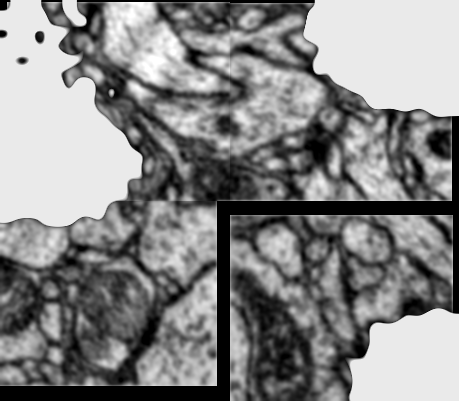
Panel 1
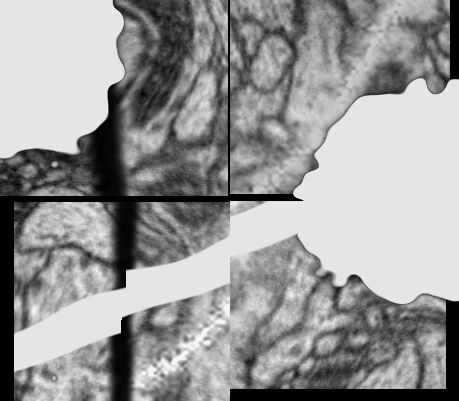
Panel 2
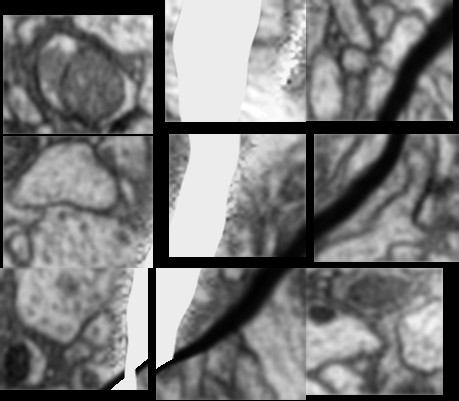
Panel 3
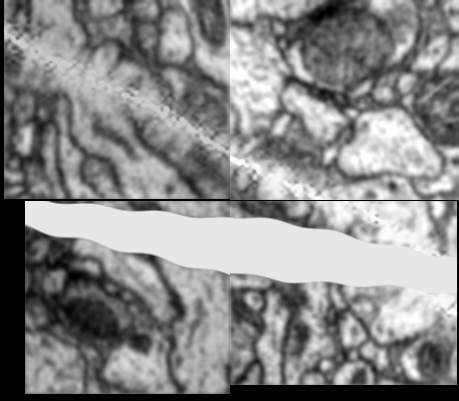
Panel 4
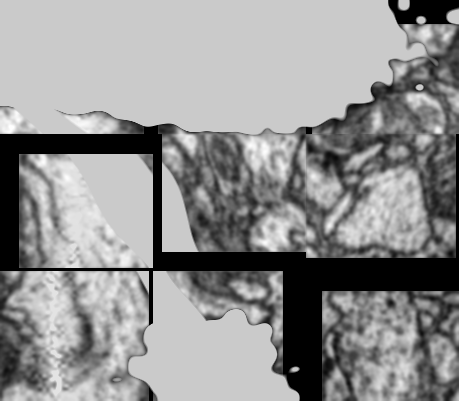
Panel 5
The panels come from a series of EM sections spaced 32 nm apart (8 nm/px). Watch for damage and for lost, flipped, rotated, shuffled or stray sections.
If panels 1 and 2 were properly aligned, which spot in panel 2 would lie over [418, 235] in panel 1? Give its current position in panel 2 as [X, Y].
[321, 32]

